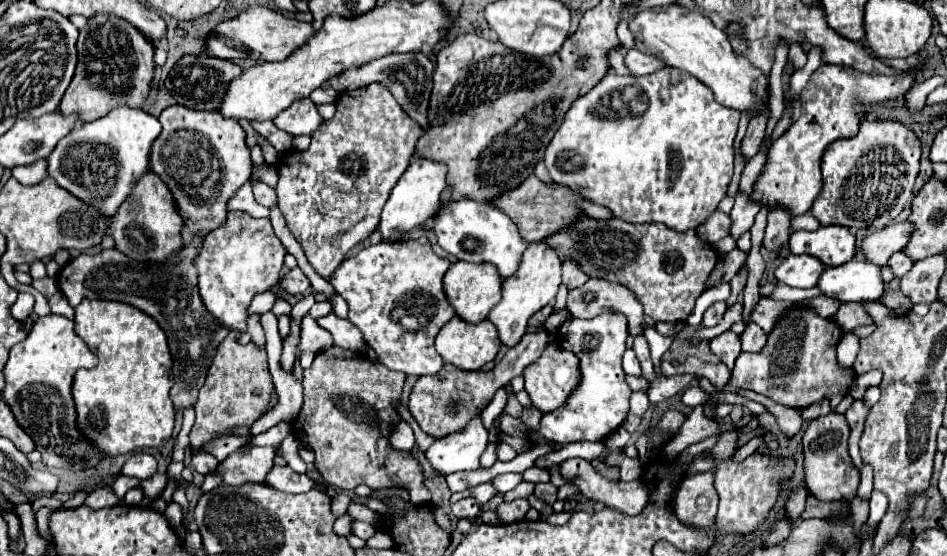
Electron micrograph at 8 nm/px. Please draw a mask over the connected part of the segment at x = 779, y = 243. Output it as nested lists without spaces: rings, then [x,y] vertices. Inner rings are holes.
[[[771,209],[769,211],[765,239],[763,239],[763,245],[767,249],[779,251],[783,245],[787,245],[787,241],[789,241],[789,225],[791,225],[789,221],[791,221],[791,217],[787,217],[787,213],[783,213],[783,209]]]

